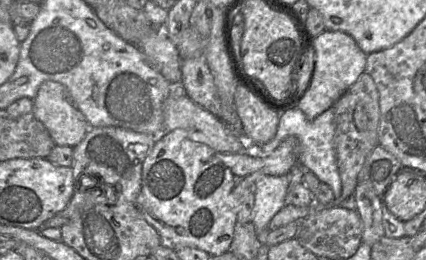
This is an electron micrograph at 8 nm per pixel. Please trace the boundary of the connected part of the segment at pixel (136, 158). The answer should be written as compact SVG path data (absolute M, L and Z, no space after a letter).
M91 127L83 140L73 148L74 193L69 204L45 221L39 229L61 228L80 208L90 208L94 205L112 206L123 202L136 204L141 190L143 162L156 141L157 137L154 135L119 127Z

